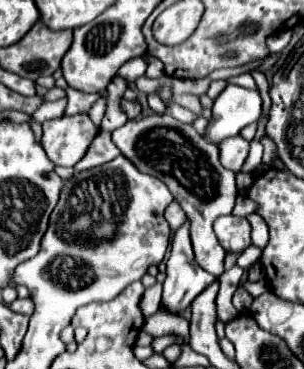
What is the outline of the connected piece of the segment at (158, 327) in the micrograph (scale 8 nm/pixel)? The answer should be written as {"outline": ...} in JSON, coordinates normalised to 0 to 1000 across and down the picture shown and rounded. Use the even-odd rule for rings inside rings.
{"outline":[[[533,827],[510,851],[477,862],[467,894],[507,913],[592,908],[605,916],[609,932],[622,932],[622,870],[589,851],[549,843]]]}

